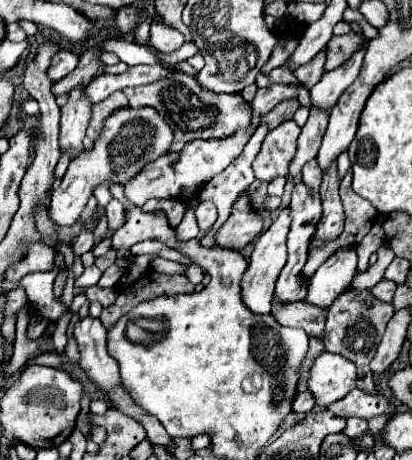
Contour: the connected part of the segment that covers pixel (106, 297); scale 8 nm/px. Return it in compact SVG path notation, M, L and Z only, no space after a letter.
M95 285L93 287L87 287L85 289L85 295L87 295L87 299L89 301L97 301L97 303L101 303L103 307L107 307L107 305L111 305L111 303L115 303L115 297L117 297L117 289L113 289L113 287L109 287L109 289L95 289Z

